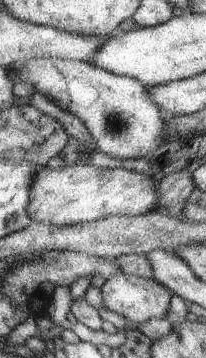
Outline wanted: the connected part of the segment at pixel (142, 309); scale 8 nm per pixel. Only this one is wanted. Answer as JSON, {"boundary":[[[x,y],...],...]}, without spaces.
{"boundary":[[[124,273],[106,279],[101,293],[103,306],[136,324],[151,318],[165,318],[173,295],[156,280]]]}

